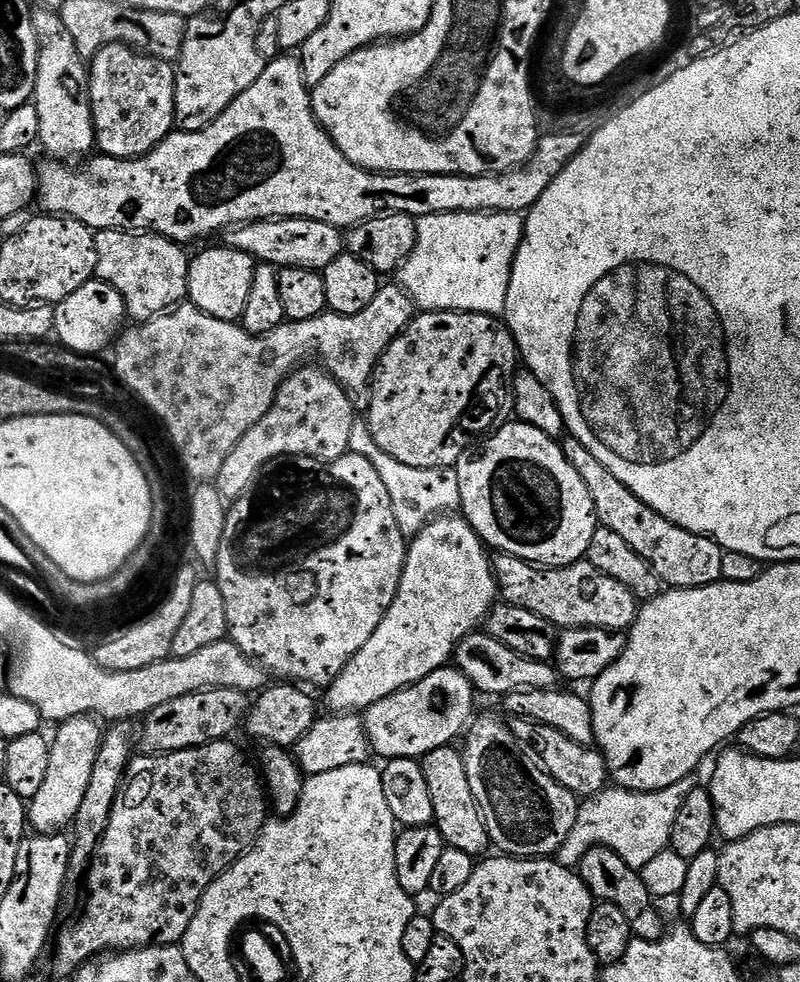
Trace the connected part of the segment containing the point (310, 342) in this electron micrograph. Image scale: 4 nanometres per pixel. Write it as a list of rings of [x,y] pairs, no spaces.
[[[385,283],[374,294],[374,302],[359,314],[338,314],[324,311],[309,320],[293,320],[270,330],[265,336],[255,336],[239,323],[219,320],[194,306],[181,302],[175,308],[160,313],[152,320],[133,323],[119,333],[115,341],[116,376],[164,423],[184,468],[196,482],[215,481],[222,462],[242,442],[242,434],[250,430],[262,418],[274,402],[276,392],[297,368],[305,363],[308,352],[320,355],[319,363],[331,374],[341,388],[357,394],[369,387],[372,375],[385,350],[408,329],[414,319],[414,305],[406,290],[399,283]]]

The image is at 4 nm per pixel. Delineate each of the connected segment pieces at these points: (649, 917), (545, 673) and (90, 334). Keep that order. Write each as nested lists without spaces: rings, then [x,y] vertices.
[[[595,847],[582,858],[578,867],[582,882],[592,891],[597,901],[618,906],[622,914],[626,914],[626,922],[630,922],[633,937],[642,940],[661,940],[666,935],[664,920],[660,917],[657,901],[646,890],[646,882],[642,882],[639,871],[632,869],[612,849]]]
[[[487,631],[472,632],[456,648],[455,667],[471,682],[477,693],[489,692],[496,698],[503,698],[508,692],[517,692],[523,688],[555,688],[561,683],[562,677],[555,667],[547,660],[531,660],[525,656],[514,654],[510,646],[502,646],[489,636]]]
[[[93,278],[82,286],[82,290],[74,290],[70,298],[55,305],[54,336],[63,347],[72,352],[100,354],[104,347],[117,339],[118,333],[125,327],[128,311],[122,302],[122,294],[114,290],[106,281]]]

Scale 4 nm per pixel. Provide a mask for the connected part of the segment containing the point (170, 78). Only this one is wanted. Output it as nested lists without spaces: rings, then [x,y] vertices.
[[[129,44],[102,46],[88,69],[96,148],[119,160],[133,160],[157,148],[176,128],[175,89],[176,69],[169,61],[146,56]]]

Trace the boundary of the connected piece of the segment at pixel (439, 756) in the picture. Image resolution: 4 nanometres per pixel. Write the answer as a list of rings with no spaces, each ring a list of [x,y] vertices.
[[[456,746],[430,750],[430,754],[422,757],[420,765],[422,774],[426,774],[426,787],[434,802],[434,827],[442,834],[445,845],[454,850],[462,850],[462,854],[470,854],[474,858],[483,857],[487,853],[484,851],[490,848],[490,841],[484,815],[480,813],[474,790],[470,790],[463,751]]]

